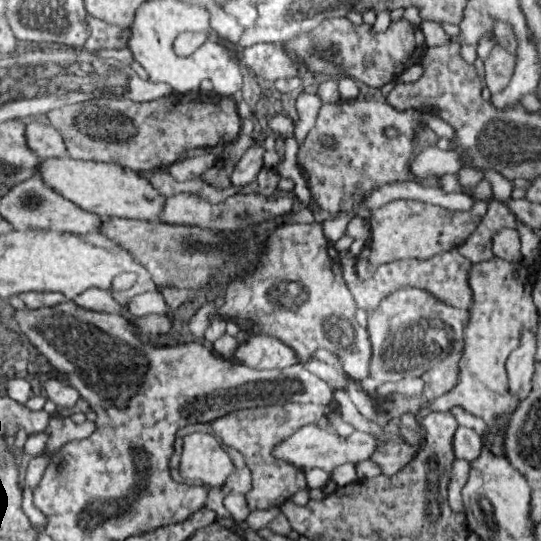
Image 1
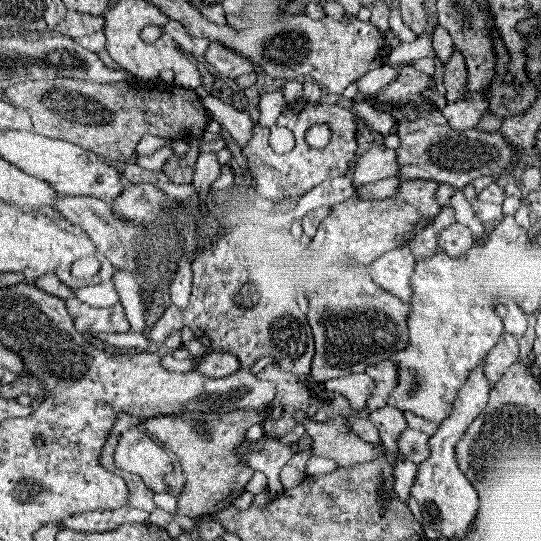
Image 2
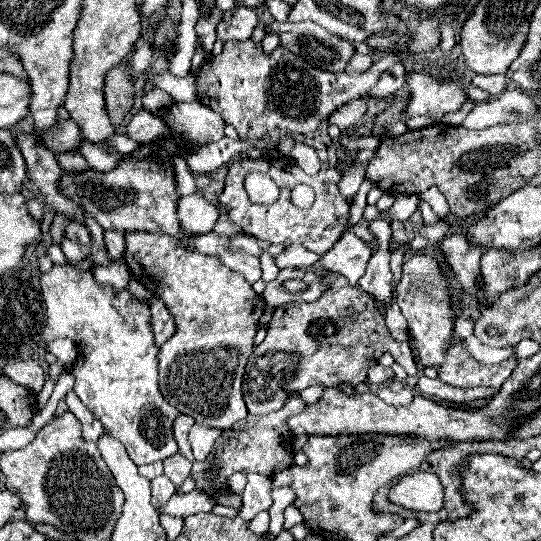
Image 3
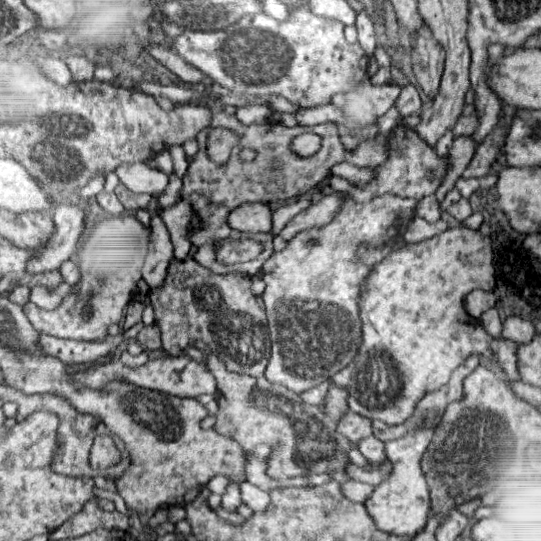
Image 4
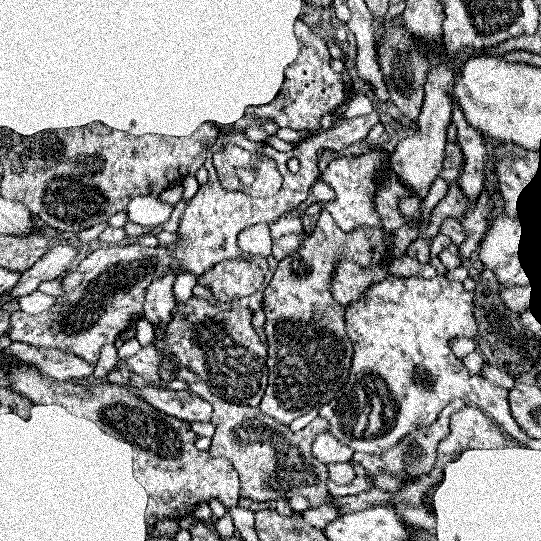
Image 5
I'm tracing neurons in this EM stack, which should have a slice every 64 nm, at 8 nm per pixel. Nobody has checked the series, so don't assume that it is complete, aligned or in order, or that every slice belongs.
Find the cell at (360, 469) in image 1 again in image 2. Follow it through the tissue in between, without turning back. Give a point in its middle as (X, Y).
(318, 466)

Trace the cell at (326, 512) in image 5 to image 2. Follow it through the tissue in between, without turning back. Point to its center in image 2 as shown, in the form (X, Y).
(406, 474)

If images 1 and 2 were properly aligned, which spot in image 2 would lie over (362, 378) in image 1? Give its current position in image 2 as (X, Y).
(309, 376)

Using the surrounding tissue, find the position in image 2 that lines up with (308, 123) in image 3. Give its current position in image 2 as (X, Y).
(271, 74)

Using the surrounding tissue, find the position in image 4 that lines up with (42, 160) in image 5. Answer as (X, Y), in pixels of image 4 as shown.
(26, 117)

